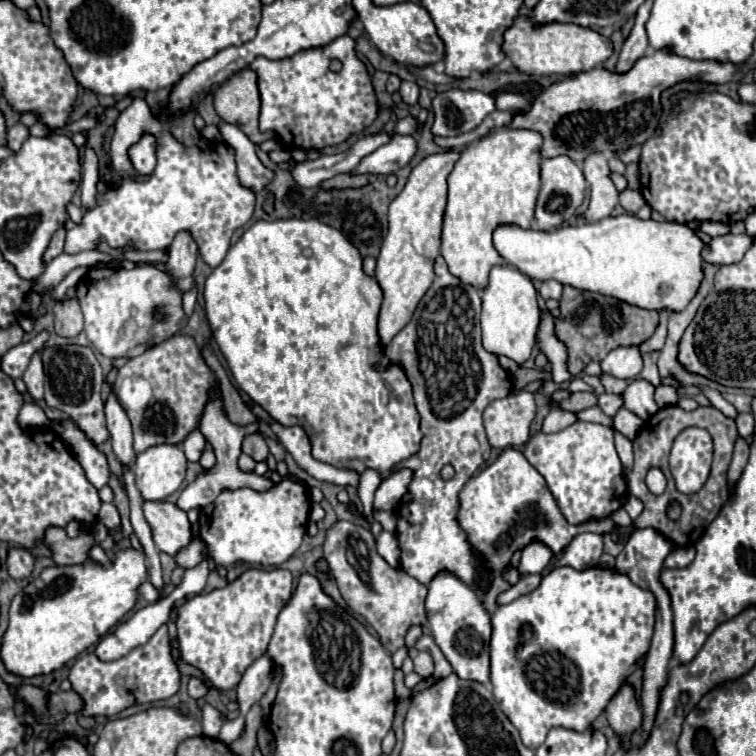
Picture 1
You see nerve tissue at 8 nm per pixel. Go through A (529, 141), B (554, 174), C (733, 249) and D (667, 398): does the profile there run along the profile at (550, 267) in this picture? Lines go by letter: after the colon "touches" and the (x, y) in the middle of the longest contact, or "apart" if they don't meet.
A: touches (499, 225)
B: touches (550, 230)
C: touches (701, 253)
D: apart

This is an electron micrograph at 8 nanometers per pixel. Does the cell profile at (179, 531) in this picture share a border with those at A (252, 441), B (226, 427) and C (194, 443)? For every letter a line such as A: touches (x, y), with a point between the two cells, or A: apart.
A: apart
B: touches (180, 507)
C: apart

